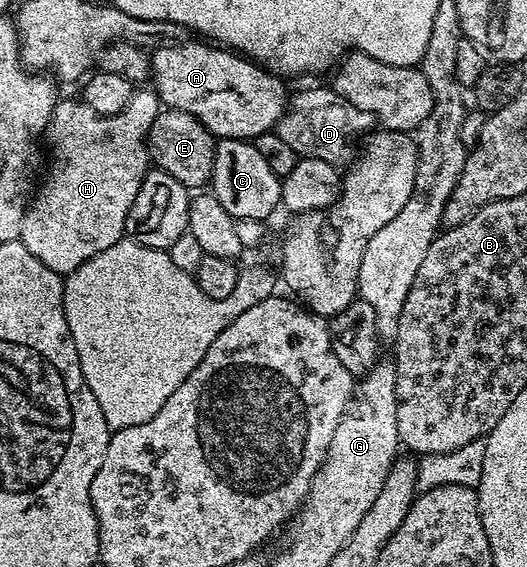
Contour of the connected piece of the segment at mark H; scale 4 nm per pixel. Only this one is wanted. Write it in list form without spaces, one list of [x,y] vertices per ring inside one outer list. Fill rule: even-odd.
[[[61,99],[57,103],[46,129],[46,140],[52,143],[52,165],[48,168],[48,177],[45,178],[44,185],[42,185],[42,180],[42,183],[35,189],[34,195],[31,197],[28,209],[25,210],[24,217],[22,218],[22,226],[20,227],[20,235],[18,237],[20,243],[26,246],[26,250],[30,250],[30,254],[34,254],[34,258],[38,258],[38,262],[50,266],[50,270],[67,274],[74,271],[78,266],[82,266],[90,258],[97,256],[102,250],[114,246],[122,239],[126,214],[130,214],[130,206],[134,206],[134,198],[138,198],[138,186],[142,186],[144,176],[150,170],[147,142],[150,126],[154,126],[152,116],[121,116],[120,113],[113,116],[103,116],[102,114],[84,116],[84,103],[79,99]]]

